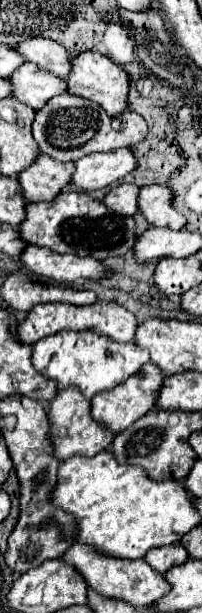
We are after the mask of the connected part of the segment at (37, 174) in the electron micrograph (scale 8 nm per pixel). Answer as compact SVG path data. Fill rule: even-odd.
M38 155L30 167L18 175L18 183L26 201L52 201L60 189L70 183L74 163L58 163L46 155Z

